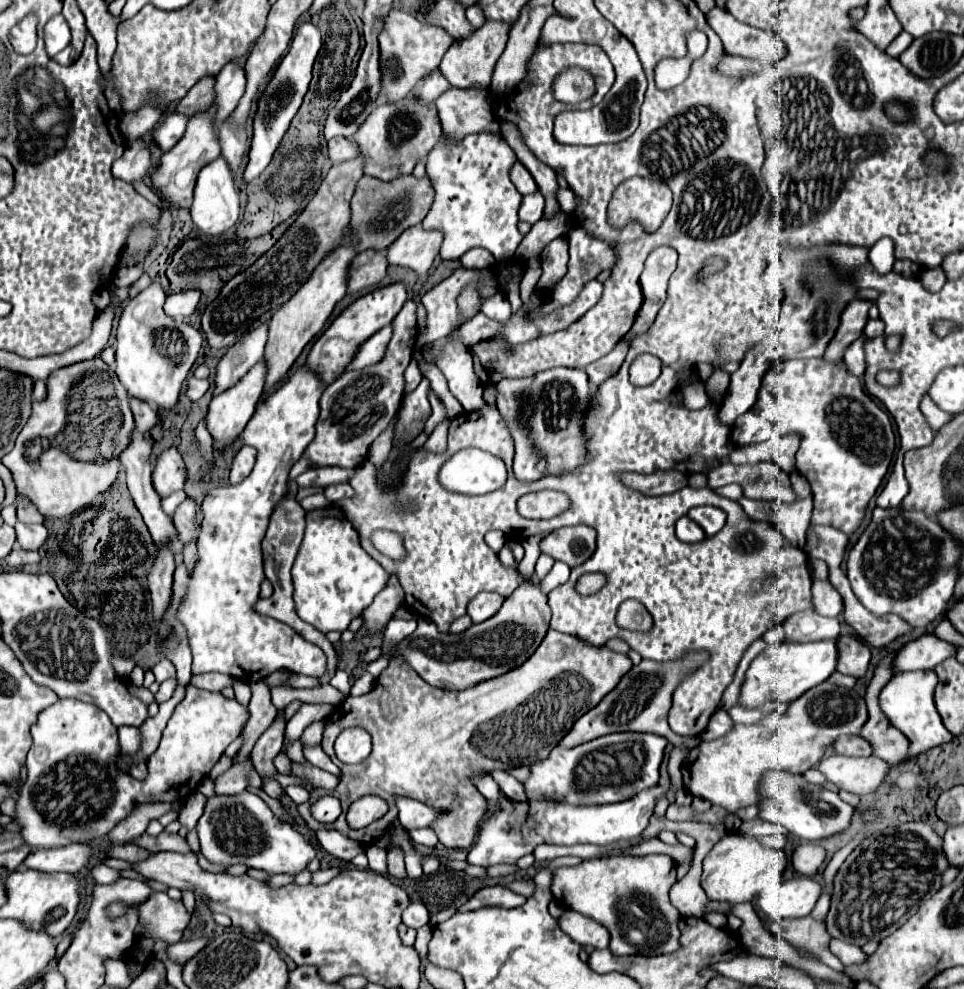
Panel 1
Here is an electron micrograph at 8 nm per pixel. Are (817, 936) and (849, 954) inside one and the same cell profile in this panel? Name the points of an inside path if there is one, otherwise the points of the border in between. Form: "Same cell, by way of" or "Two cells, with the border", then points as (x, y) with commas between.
Two cells, with the border (832, 938), (830, 942), (831, 953), (834, 953), (841, 960), (841, 963), (843, 963), (844, 966), (846, 966)

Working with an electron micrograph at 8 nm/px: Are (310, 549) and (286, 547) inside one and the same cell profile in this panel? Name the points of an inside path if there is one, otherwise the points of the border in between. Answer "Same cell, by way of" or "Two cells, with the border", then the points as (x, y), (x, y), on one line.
Two cells, with the border (306, 512), (304, 540), (302, 540), (291, 570), (292, 584), (294, 585), (293, 598), (297, 615), (305, 623), (309, 623), (310, 626), (318, 629)

